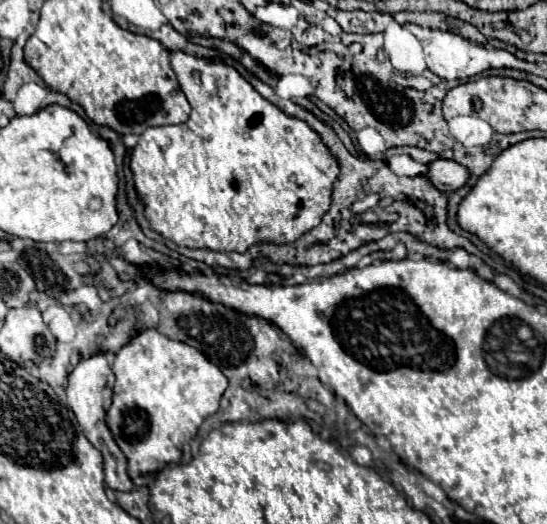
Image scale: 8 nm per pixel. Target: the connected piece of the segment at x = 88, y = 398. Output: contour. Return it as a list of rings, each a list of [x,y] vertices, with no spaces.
[[[95,352],[87,358],[81,358],[75,368],[69,374],[69,382],[67,382],[67,402],[71,406],[71,410],[75,412],[75,418],[79,422],[79,426],[83,428],[85,438],[103,454],[103,470],[105,470],[105,484],[113,490],[121,490],[121,492],[129,492],[135,490],[135,484],[131,482],[131,478],[127,476],[127,458],[123,456],[123,452],[119,450],[119,446],[115,444],[107,424],[105,424],[105,412],[111,404],[111,388],[113,388],[113,370],[109,366],[107,360],[107,352]]]

